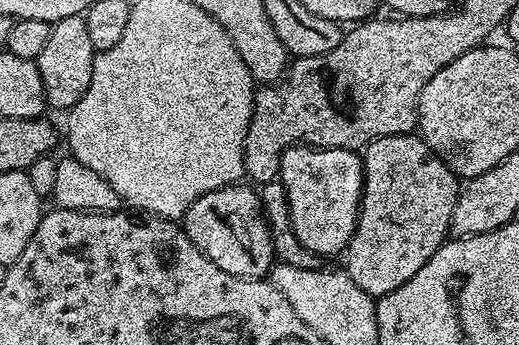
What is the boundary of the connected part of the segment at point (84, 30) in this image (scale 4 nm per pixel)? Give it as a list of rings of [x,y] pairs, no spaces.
[[[85,16],[66,17],[52,24],[49,40],[45,42],[45,47],[37,58],[46,104],[51,109],[70,111],[81,99],[81,95],[89,91],[89,79],[93,79],[95,54],[93,43],[89,40],[89,27],[85,27]]]

